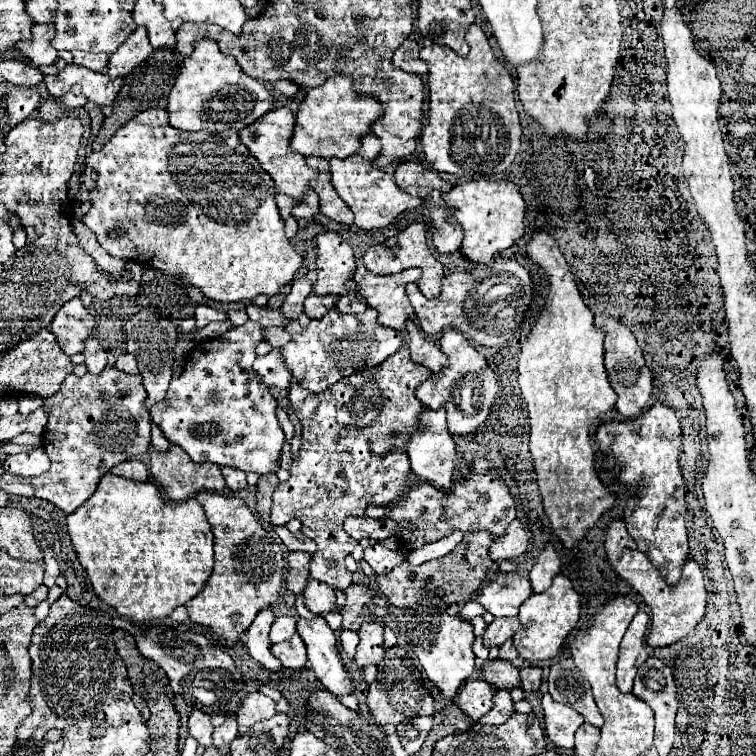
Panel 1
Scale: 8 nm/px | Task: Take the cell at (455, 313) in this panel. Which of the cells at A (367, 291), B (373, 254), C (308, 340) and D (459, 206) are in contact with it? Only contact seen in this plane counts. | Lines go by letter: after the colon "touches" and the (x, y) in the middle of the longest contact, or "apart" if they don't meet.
A: touches (409, 298)
B: touches (434, 297)
C: apart
D: touches (489, 263)

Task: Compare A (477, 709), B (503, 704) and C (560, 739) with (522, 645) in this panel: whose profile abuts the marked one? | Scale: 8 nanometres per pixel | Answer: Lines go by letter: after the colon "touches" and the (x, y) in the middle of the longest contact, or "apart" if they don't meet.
A: apart
B: apart
C: apart

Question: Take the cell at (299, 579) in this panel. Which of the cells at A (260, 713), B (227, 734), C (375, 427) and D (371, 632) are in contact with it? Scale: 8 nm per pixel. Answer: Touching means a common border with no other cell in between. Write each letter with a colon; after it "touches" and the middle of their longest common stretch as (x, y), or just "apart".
A: apart
B: apart
C: touches (308, 566)
D: apart

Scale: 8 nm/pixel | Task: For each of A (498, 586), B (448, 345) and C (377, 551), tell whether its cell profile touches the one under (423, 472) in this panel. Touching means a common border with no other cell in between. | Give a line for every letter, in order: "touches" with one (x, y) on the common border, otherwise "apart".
A: apart
B: touches (446, 418)
C: apart

